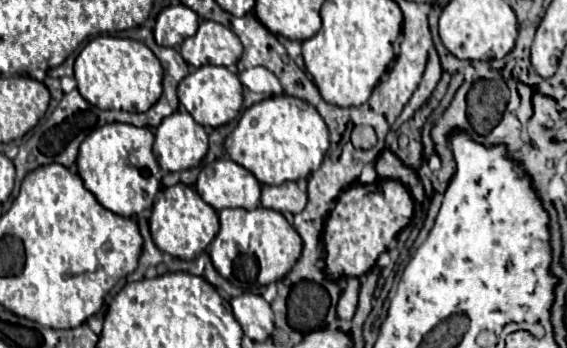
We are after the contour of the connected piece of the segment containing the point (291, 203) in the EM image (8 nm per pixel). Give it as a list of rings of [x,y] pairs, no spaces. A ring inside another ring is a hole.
[[[288,181],[282,185],[264,185],[262,187],[262,207],[296,215],[306,207],[306,192],[300,191],[294,181]]]

